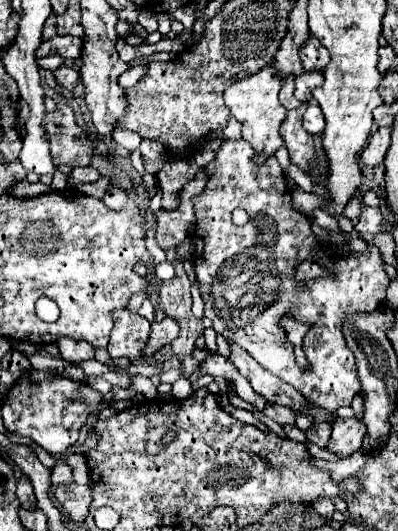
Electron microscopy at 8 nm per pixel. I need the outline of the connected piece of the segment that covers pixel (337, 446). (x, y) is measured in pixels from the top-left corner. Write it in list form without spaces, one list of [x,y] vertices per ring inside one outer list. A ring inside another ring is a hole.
[[[337,418],[333,422],[333,432],[331,432],[331,440],[329,440],[329,450],[333,450],[335,454],[347,458],[351,456],[355,450],[361,450],[361,444],[367,436],[367,426],[363,422],[363,418]]]

